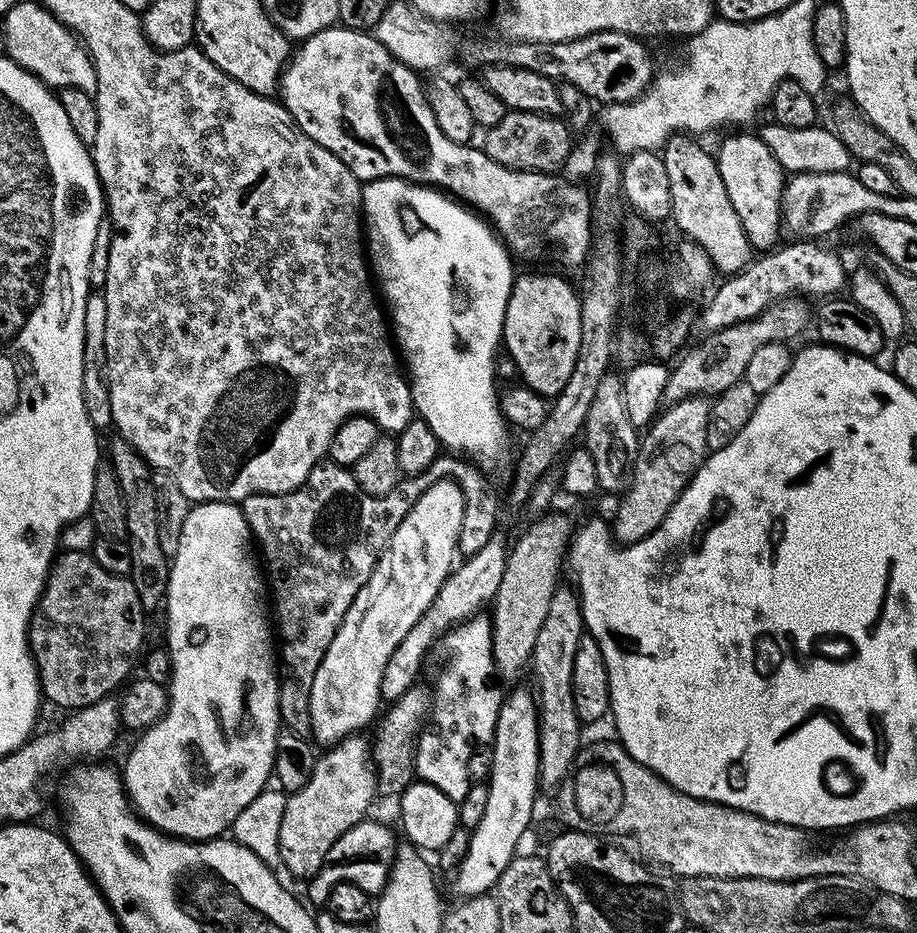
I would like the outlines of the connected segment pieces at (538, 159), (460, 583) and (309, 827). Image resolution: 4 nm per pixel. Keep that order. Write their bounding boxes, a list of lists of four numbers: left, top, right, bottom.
[[483,110,574,173],[381,534,509,702],[278,734,377,878]]

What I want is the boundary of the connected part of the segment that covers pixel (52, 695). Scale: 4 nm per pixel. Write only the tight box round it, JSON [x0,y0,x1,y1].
[28,551,146,710]

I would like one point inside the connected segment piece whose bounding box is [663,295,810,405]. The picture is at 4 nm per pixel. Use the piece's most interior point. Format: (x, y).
(719, 362)

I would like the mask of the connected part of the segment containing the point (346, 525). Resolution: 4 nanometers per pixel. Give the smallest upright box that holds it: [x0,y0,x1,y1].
[242,462,413,738]

